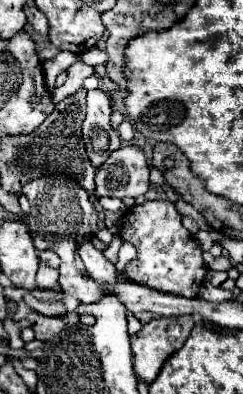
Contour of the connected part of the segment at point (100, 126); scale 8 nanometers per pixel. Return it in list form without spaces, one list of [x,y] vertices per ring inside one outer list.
[[[103,90],[87,92],[87,116],[83,120],[83,142],[91,164],[97,168],[107,156],[121,146],[119,134],[109,124],[111,102]]]

